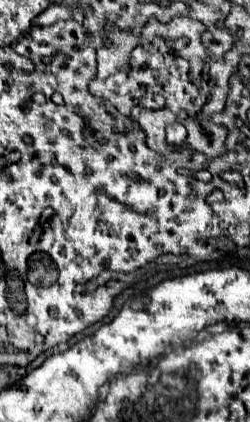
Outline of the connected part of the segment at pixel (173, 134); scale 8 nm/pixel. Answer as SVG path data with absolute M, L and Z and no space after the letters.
M181 119L177 123L169 123L167 125L167 141L171 145L173 143L181 143L185 137L187 137L187 129L185 129L185 125L183 125Z

